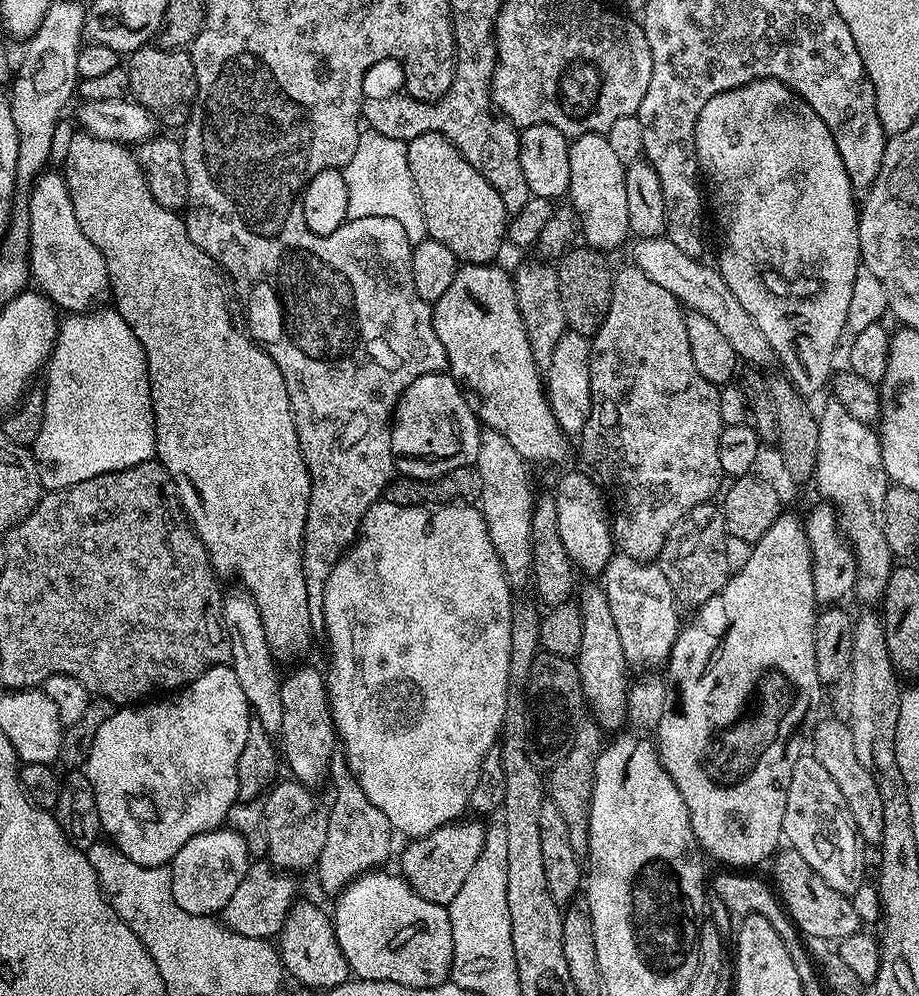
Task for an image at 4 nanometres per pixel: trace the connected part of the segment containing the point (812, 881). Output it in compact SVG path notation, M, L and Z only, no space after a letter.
M784 846L775 853L772 864L772 876L775 891L784 911L805 937L813 936L816 940L833 940L839 942L850 934L861 931L862 925L858 914L854 914L851 899L845 893L834 890L818 873L812 869L810 862L798 854L791 846Z

